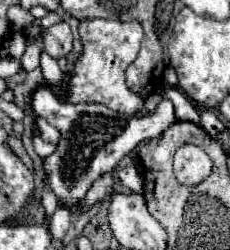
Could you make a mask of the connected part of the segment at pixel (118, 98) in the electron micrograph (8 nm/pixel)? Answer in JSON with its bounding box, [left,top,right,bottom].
[64,20,144,116]

